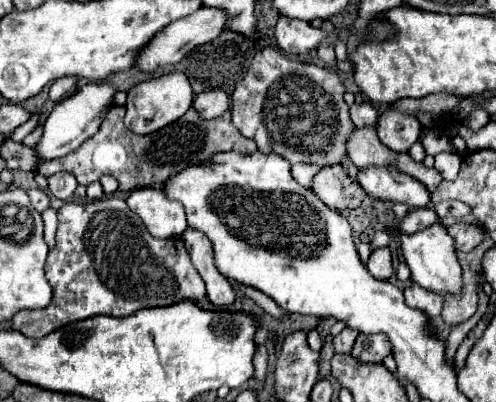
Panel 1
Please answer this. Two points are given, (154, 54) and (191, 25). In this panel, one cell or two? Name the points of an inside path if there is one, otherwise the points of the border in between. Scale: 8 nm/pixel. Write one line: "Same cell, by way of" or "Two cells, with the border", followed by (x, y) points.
Same cell, by way of (171, 42)

